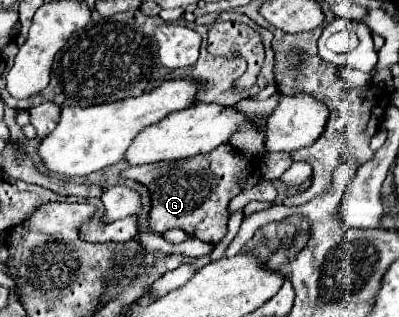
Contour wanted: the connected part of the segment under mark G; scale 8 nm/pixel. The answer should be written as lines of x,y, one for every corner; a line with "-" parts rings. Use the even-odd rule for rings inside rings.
222,144
208,154
198,154
186,160
174,162
154,162
132,166
122,174
126,178
146,184
152,192
152,210
150,210
150,228
158,234
180,228
188,236
194,236
204,242
218,244
226,236
228,222
228,202
240,192
236,178
248,168
250,158
240,152
234,152
230,144

